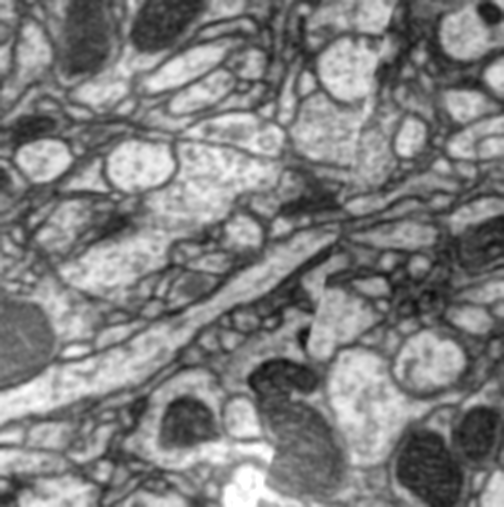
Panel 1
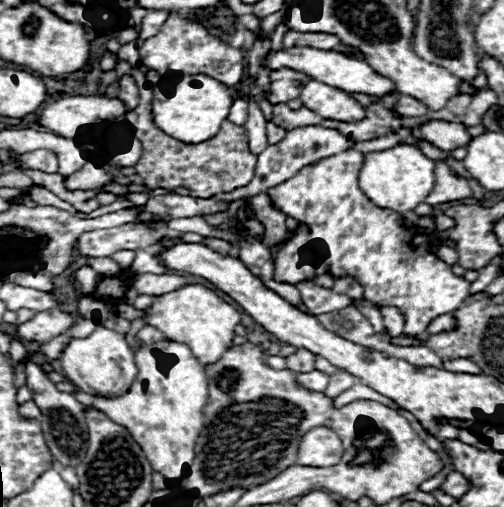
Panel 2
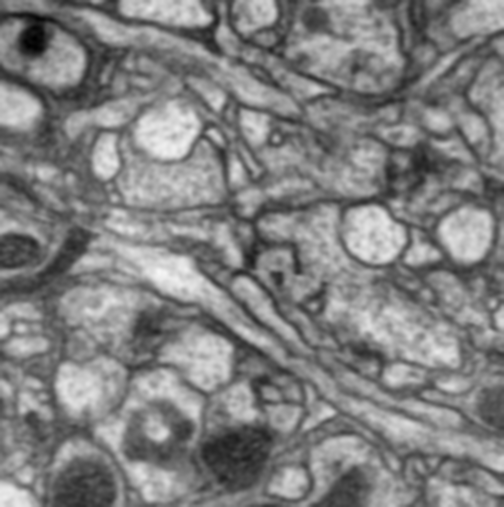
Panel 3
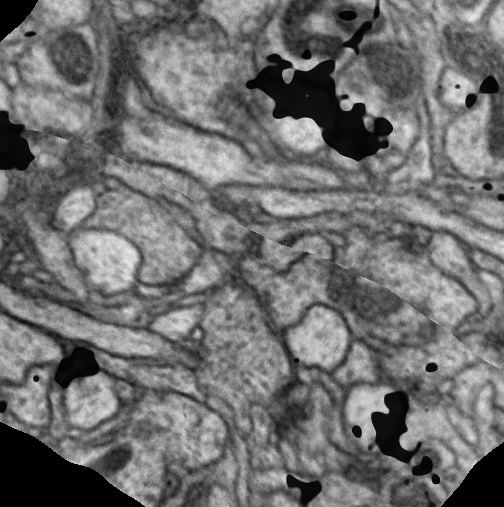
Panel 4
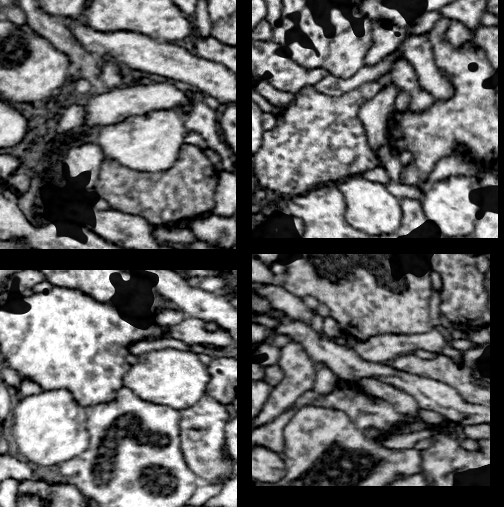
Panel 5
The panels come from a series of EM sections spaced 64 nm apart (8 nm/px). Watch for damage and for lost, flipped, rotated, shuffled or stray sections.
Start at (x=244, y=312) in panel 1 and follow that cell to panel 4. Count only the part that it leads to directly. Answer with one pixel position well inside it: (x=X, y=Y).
(x=394, y=159)

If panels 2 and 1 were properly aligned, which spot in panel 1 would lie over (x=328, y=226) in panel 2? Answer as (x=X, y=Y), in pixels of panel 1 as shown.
(x=207, y=201)

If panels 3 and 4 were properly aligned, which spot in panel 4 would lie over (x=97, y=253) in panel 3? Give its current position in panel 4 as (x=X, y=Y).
(x=136, y=122)

